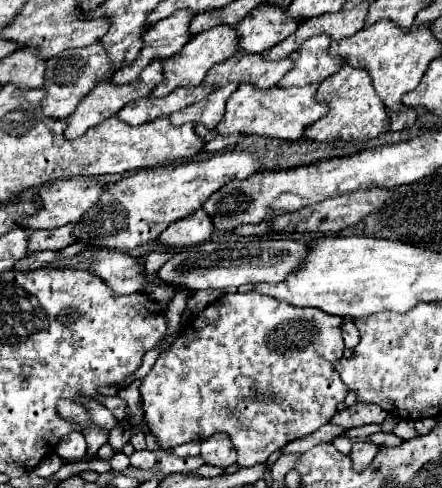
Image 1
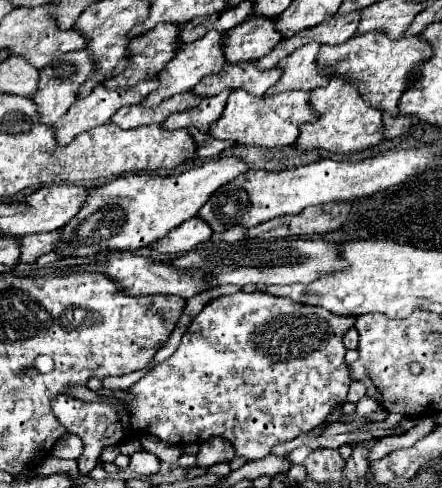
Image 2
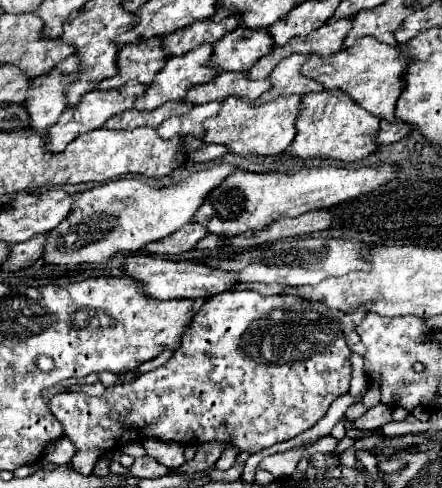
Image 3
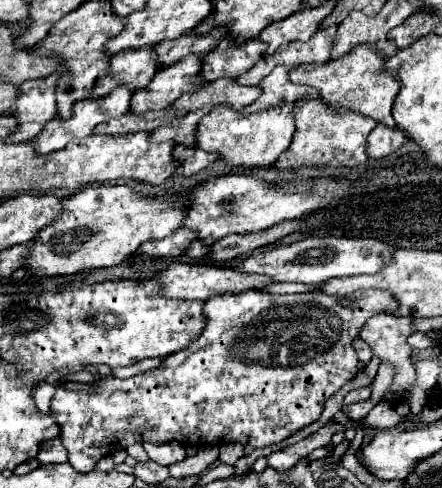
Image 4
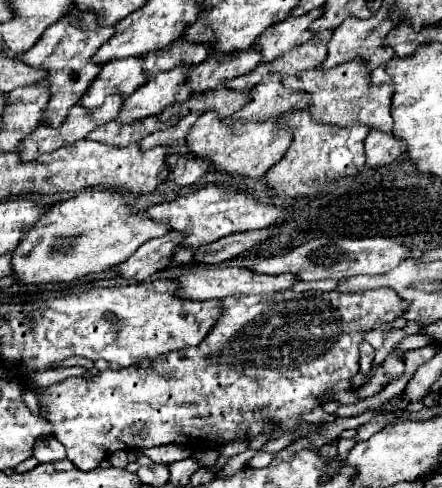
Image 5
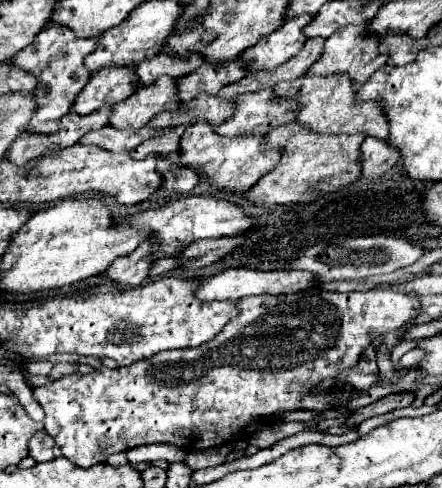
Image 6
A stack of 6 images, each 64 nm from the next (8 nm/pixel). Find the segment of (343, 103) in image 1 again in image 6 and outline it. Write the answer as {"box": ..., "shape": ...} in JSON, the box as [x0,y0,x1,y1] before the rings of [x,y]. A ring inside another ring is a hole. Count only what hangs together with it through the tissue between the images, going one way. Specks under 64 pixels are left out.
{"box":[248,120,366,204],"shape":[[[298,120],[286,122],[266,136],[268,146],[280,146],[282,158],[272,172],[260,178],[256,186],[248,192],[248,200],[256,204],[296,204],[314,202],[321,194],[336,192],[356,178],[360,178],[362,150],[360,144],[366,134],[320,134],[300,124]]]}

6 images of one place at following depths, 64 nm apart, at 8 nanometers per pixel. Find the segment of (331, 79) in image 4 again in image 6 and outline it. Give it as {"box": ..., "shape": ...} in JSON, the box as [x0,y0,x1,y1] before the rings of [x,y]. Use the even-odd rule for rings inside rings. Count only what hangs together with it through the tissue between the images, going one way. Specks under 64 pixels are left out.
{"box":[274,74,390,138],"shape":[[[332,74],[332,76],[300,76],[296,80],[278,82],[274,86],[274,92],[278,96],[296,96],[296,100],[302,104],[298,120],[302,124],[312,126],[316,132],[332,132],[332,134],[356,134],[364,132],[368,136],[376,138],[388,138],[390,124],[384,114],[384,106],[380,100],[360,102],[356,98],[356,88],[352,84],[352,78],[348,74]]]}

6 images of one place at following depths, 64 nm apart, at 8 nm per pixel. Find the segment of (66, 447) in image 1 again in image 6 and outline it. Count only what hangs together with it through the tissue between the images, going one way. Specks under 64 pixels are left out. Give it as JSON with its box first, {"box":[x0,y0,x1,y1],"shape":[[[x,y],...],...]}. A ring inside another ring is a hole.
{"box":[30,432,62,462],"shape":[[[40,432],[36,438],[30,440],[30,456],[36,462],[48,462],[62,456],[62,448],[54,444],[54,440],[46,432]]]}

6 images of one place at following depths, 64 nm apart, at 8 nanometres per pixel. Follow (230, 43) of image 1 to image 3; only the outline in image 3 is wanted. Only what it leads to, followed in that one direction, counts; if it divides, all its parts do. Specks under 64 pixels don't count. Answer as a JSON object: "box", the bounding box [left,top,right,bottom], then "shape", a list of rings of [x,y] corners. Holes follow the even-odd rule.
{"box":[134,42,218,110],"shape":[[[204,42],[196,50],[190,50],[182,56],[172,56],[160,70],[160,74],[156,74],[148,92],[136,100],[134,108],[138,110],[158,108],[168,100],[184,98],[192,86],[204,80],[212,80],[218,74],[214,66],[210,66],[212,54],[214,46],[210,42]]]}

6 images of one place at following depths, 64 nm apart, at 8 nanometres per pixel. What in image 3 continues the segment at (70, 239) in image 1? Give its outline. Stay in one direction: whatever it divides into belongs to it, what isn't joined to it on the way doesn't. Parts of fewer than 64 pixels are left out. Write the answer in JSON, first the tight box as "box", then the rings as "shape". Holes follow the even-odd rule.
{"box":[2,234,46,270],"shape":[[[42,234],[26,240],[26,242],[14,244],[10,260],[2,264],[2,270],[16,270],[16,268],[32,266],[44,254],[44,244],[46,244],[46,238]]]}

